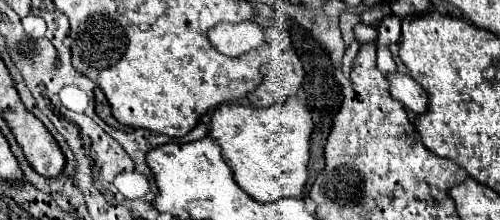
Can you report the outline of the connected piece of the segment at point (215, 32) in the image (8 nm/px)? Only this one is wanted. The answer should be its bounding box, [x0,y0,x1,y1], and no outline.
[208,21,268,57]

